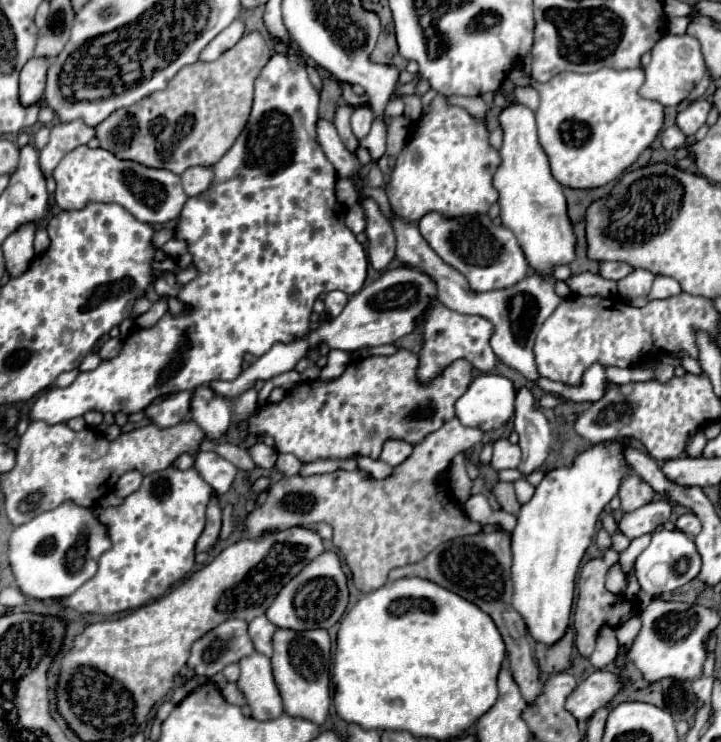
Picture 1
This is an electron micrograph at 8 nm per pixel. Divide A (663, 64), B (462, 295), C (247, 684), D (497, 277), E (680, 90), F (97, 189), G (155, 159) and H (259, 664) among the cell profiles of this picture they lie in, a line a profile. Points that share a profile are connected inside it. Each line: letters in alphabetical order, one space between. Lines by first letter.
A E
B
C H
D
F
G

